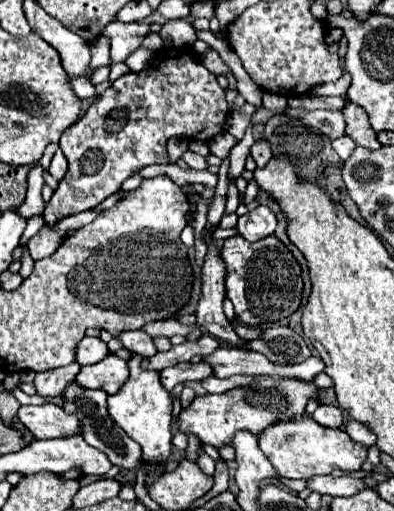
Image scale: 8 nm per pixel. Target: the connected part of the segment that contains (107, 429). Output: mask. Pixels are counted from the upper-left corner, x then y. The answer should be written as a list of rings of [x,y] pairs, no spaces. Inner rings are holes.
[[[72,382],[62,392],[62,400],[64,400],[62,410],[68,414],[74,414],[74,416],[80,416],[80,428],[82,428],[84,440],[90,446],[96,446],[98,450],[102,450],[114,466],[118,466],[120,470],[138,470],[140,458],[142,458],[142,448],[130,436],[124,436],[124,432],[120,432],[120,428],[116,428],[114,420],[108,416],[106,398],[108,398],[106,392],[80,388],[80,384]]]

